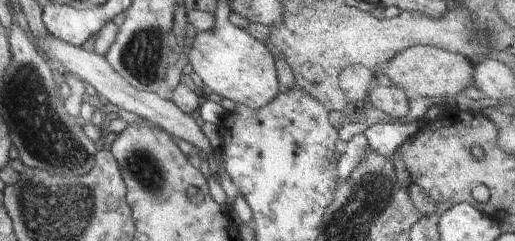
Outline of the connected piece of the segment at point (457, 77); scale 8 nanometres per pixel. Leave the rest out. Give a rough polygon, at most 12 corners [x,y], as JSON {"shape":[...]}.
{"shape":[[430,45],[397,53],[383,74],[403,90],[455,97],[475,66]]}

